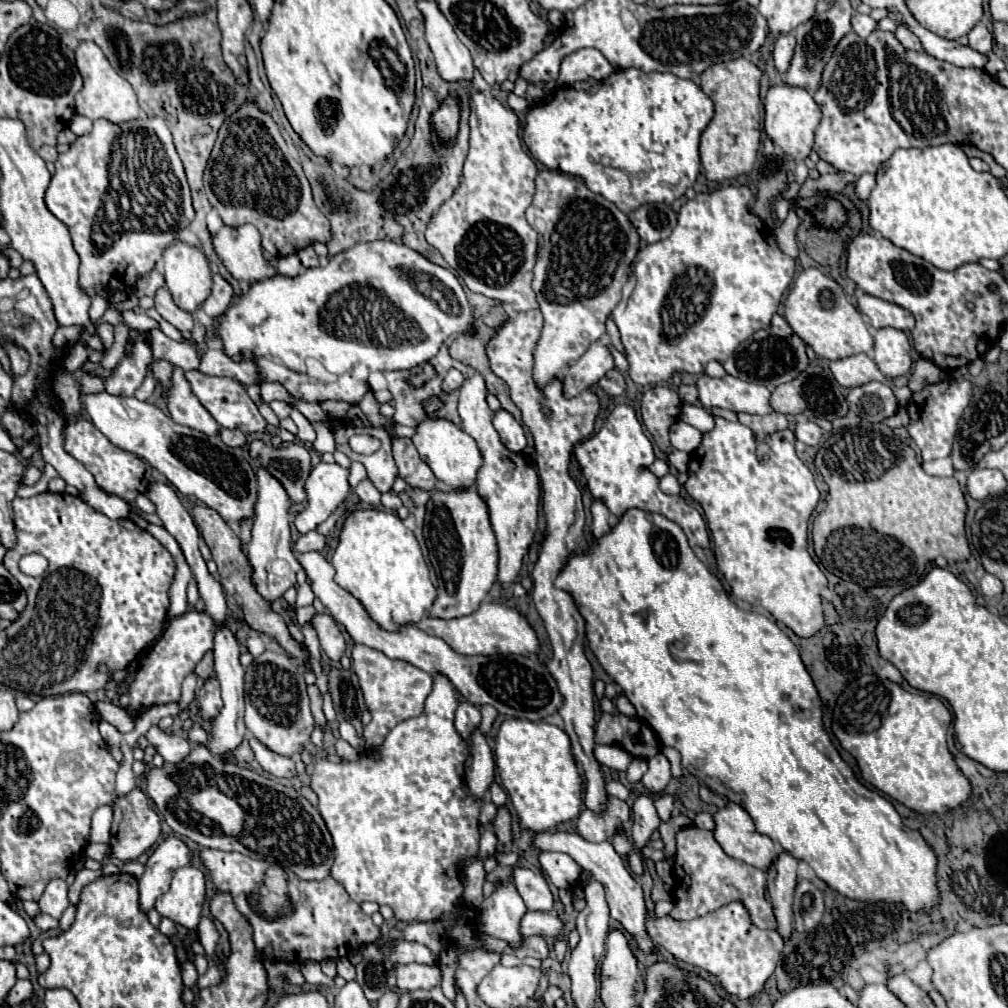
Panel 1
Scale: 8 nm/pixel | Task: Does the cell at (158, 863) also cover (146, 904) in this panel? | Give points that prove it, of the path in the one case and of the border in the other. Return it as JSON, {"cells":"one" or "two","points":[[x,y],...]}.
{"cells":"one","points":[[152,884]]}

